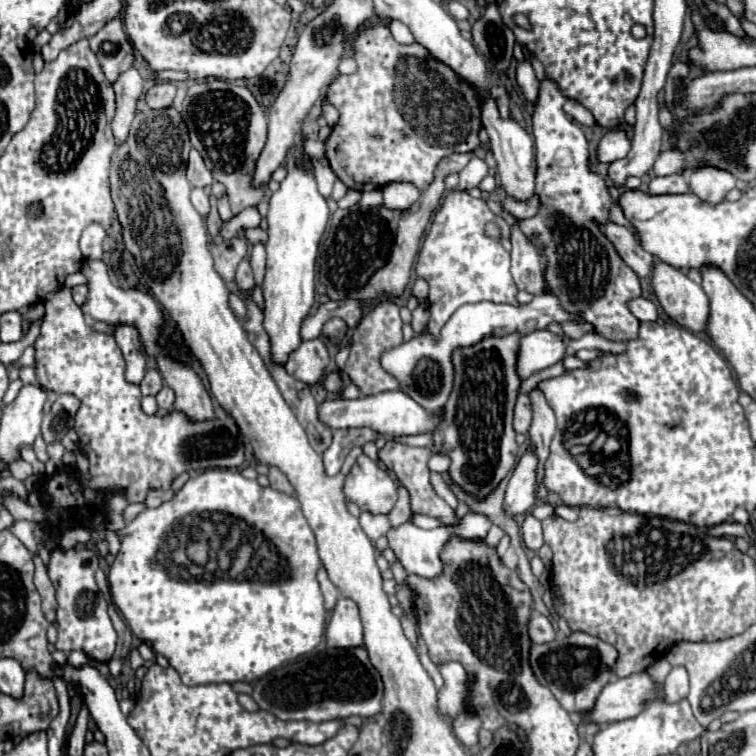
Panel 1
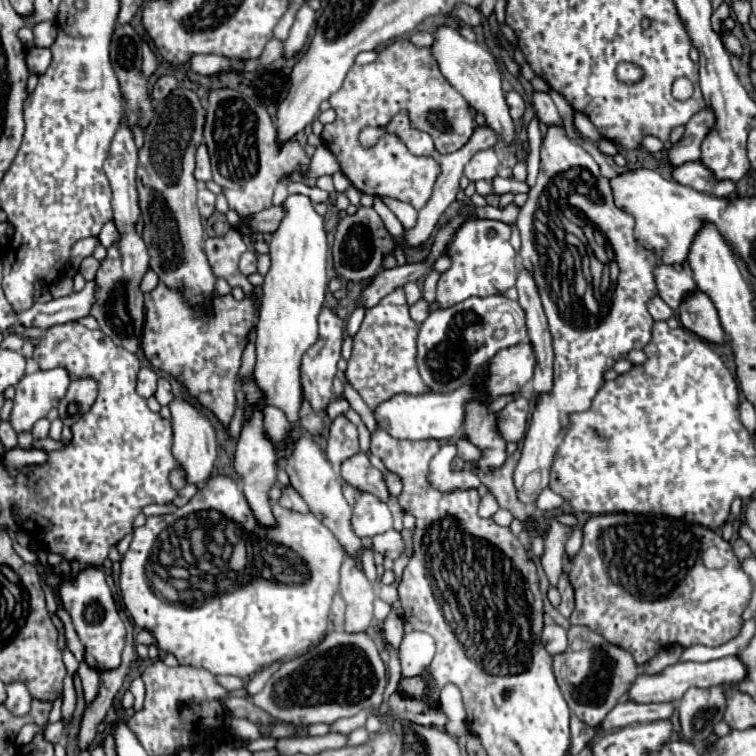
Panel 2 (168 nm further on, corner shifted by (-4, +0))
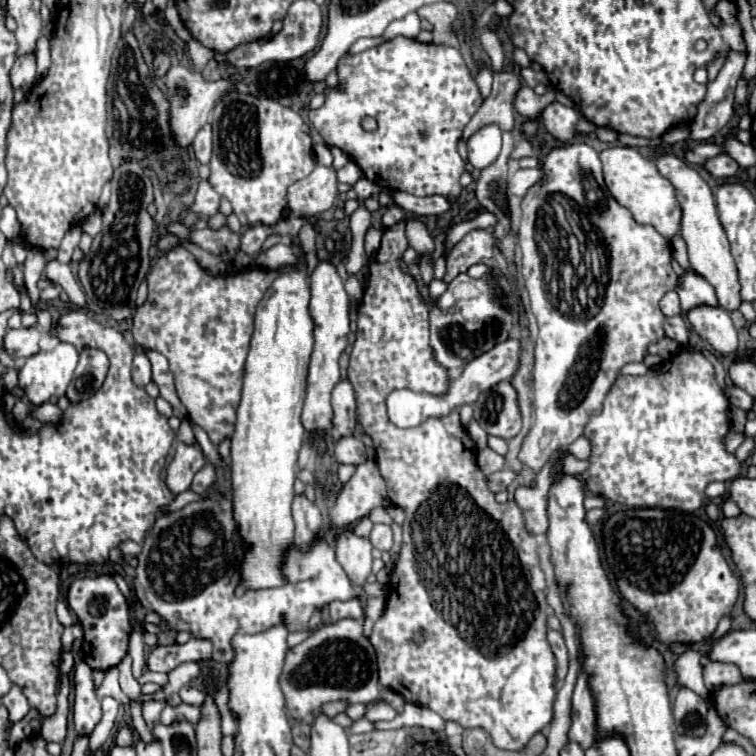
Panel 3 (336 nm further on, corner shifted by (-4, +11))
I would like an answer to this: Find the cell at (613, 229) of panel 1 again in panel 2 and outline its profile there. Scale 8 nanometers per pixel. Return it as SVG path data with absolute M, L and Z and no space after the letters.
M657 264L653 270L653 276L655 276L659 298L673 310L679 308L685 294L689 294L697 288L689 266L685 266L681 272L677 272L673 266Z

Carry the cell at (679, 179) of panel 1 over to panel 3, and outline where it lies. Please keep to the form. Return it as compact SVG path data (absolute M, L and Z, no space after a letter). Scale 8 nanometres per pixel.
M719 155L719 157L715 157L715 159L709 159L709 161L705 163L705 169L707 169L713 177L725 179L725 177L733 177L733 175L739 171L739 165L737 165L737 161L735 161L733 157L729 157L729 155Z

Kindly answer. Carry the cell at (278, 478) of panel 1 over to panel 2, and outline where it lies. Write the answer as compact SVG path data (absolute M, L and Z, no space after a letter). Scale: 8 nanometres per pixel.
M291 486L283 488L279 504L283 504L283 508L291 508L291 510L297 510L297 512L307 512L309 510L307 504L305 504L305 500Z

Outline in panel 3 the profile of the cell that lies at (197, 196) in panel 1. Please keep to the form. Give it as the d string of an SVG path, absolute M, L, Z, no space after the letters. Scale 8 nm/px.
M203 179L203 181L199 183L199 189L197 189L195 203L193 203L191 211L199 213L199 215L211 217L211 215L215 215L215 213L219 211L219 201L221 201L219 193L215 193L215 189L211 189L211 185Z

